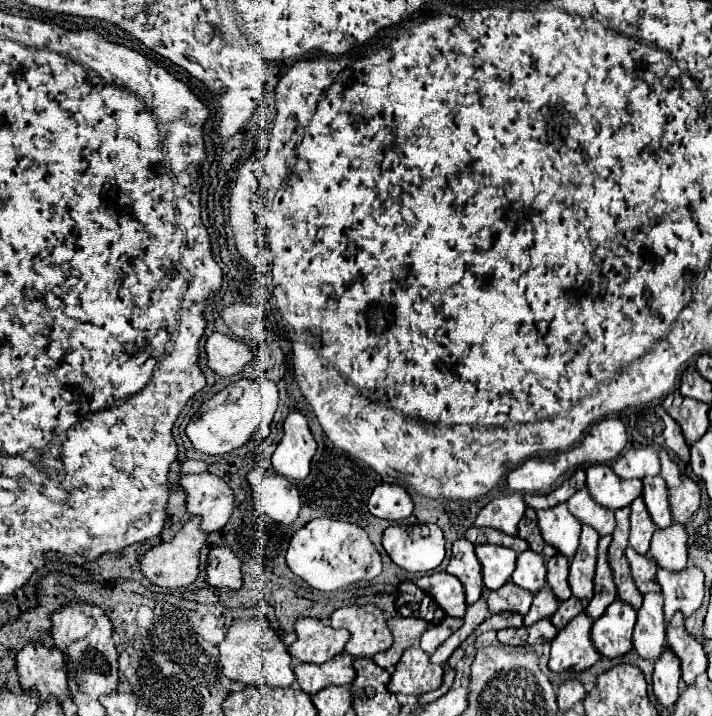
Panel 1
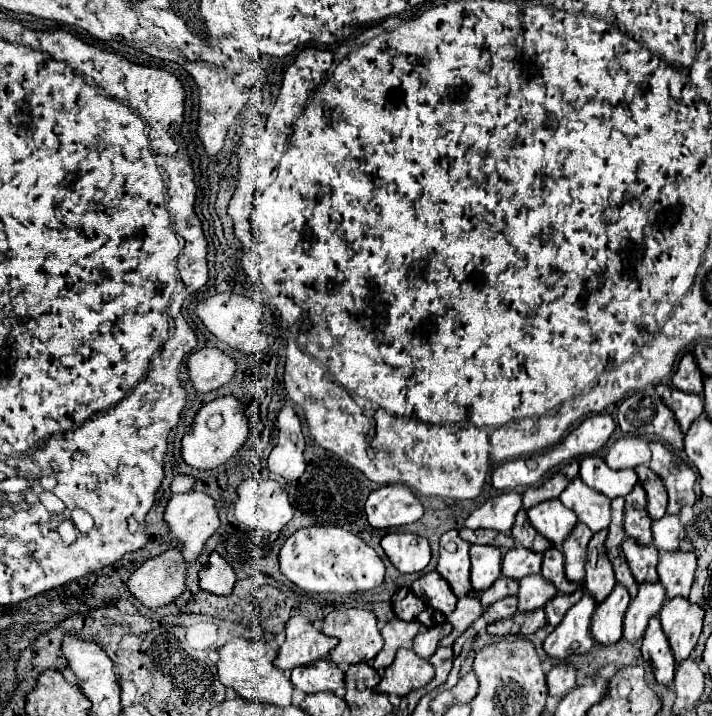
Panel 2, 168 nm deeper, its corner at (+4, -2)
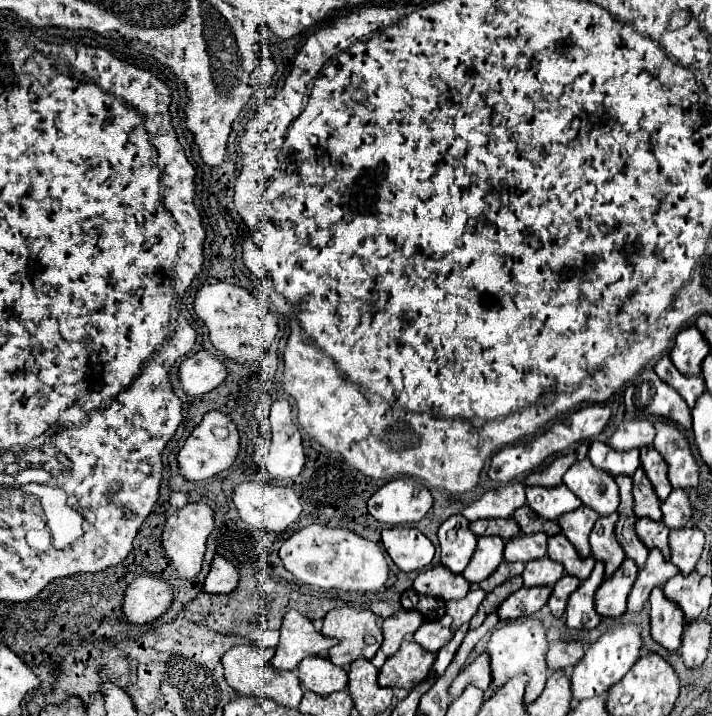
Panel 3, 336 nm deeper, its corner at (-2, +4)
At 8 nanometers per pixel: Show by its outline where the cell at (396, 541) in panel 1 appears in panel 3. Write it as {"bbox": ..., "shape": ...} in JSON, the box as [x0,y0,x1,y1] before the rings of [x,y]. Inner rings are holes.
{"bbox":[382,528,434,572],"shape":[[[386,528],[382,530],[382,544],[404,572],[420,570],[434,558],[434,544],[418,528]]]}

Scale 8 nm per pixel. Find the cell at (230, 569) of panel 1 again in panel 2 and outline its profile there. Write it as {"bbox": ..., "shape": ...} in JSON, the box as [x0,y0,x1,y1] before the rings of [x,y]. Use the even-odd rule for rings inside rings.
{"bbox":[198,552,236,596],"shape":[[[216,552],[210,554],[210,560],[208,560],[206,568],[200,570],[198,578],[200,578],[202,590],[206,590],[210,594],[218,594],[218,596],[230,594],[234,588],[234,582],[236,582],[236,576],[234,576],[230,564],[226,560],[222,560]]]}

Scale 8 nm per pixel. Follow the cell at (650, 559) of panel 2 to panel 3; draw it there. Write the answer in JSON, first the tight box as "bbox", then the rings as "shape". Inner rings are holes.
{"bbox":[636,518,670,560],"shape":[[[640,518],[636,522],[636,534],[648,550],[658,548],[664,554],[664,560],[670,560],[668,550],[668,530],[660,522],[650,522],[650,518]]]}

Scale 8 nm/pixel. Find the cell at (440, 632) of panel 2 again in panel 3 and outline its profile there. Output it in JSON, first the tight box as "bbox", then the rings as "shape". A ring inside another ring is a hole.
{"bbox":[414,614,452,652],"shape":[[[446,614],[442,616],[440,620],[434,620],[434,622],[424,622],[416,634],[414,634],[414,640],[426,648],[428,652],[438,652],[444,644],[448,644],[452,640],[452,630],[450,630],[450,624],[452,624],[452,618]]]}

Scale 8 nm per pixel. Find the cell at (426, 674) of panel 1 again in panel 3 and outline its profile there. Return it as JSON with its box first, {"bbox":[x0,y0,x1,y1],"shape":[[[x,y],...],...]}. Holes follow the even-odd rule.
{"bbox":[378,642,436,690],"shape":[[[404,642],[398,654],[390,656],[380,668],[378,682],[388,688],[406,688],[412,690],[416,684],[428,678],[430,668],[436,660],[436,654],[424,650],[416,642]]]}

